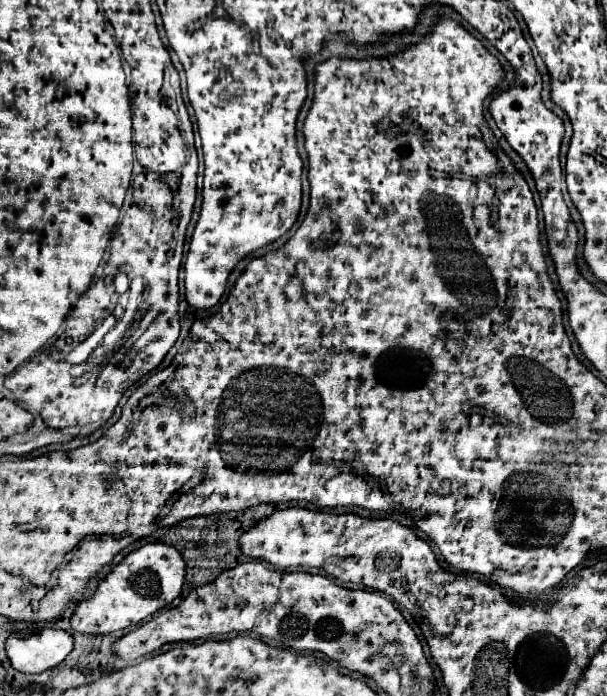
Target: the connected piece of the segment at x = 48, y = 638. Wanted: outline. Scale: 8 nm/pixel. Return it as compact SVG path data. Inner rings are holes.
M45 628L29 638L7 638L11 666L25 674L39 674L61 664L73 650L73 636L65 630Z

